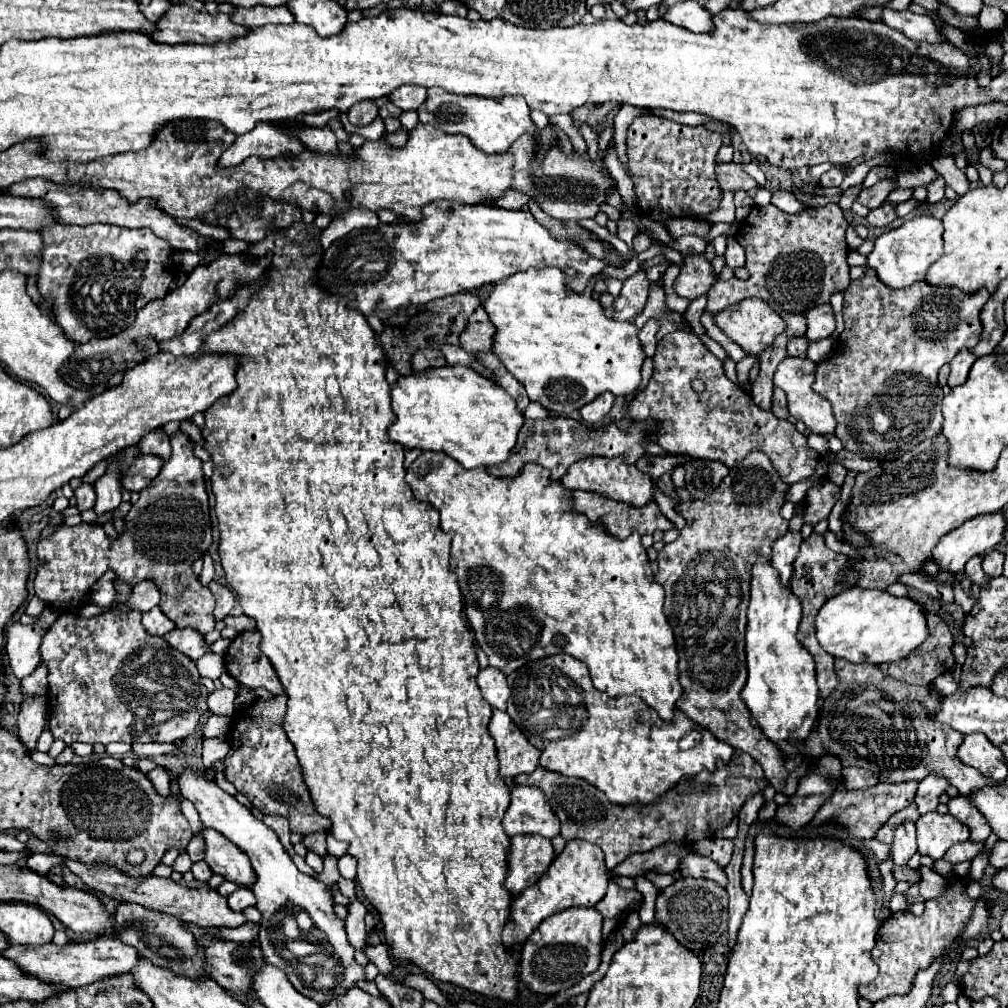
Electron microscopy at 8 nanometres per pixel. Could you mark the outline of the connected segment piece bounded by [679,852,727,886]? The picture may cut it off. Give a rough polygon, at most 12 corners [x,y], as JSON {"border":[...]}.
{"border":[[689,852],[681,858],[683,878],[707,878],[727,884],[723,868],[713,860]]}

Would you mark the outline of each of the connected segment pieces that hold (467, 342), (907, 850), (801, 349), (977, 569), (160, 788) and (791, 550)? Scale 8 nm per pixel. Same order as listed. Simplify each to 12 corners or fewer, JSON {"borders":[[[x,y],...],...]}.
{"borders":[[[481,306],[459,342],[467,354],[491,350],[493,324]],[[905,820],[895,830],[893,862],[905,866],[917,852],[915,822]],[[803,336],[787,342],[789,356],[805,358],[809,342]],[[975,556],[965,565],[965,573],[981,590],[991,578],[981,568],[982,557]],[[161,766],[151,770],[155,790],[159,794],[169,794],[169,774]],[[801,532],[783,534],[773,542],[771,566],[789,582]]]}

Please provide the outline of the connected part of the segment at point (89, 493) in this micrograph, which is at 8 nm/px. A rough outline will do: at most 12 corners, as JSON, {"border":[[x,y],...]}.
{"border":[[91,484],[75,490],[79,512],[91,510],[95,490]]}

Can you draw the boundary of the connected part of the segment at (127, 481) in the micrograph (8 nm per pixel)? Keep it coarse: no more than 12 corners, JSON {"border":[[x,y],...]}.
{"border":[[135,458],[121,474],[123,490],[141,492],[159,474],[161,460]]}

